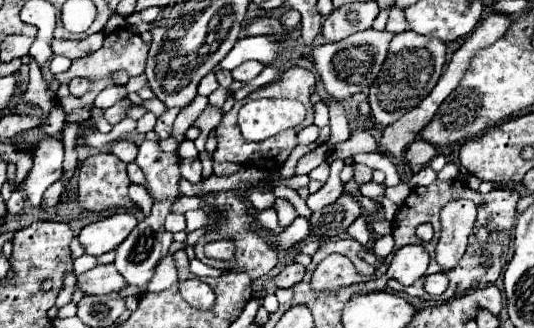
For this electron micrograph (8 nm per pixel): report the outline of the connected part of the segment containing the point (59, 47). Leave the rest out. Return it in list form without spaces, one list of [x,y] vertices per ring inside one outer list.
[[[103,33],[89,35],[83,41],[59,41],[59,39],[53,39],[51,49],[53,49],[55,55],[63,55],[63,57],[69,57],[69,59],[79,59],[79,57],[95,53],[103,45],[103,39],[105,39]]]

